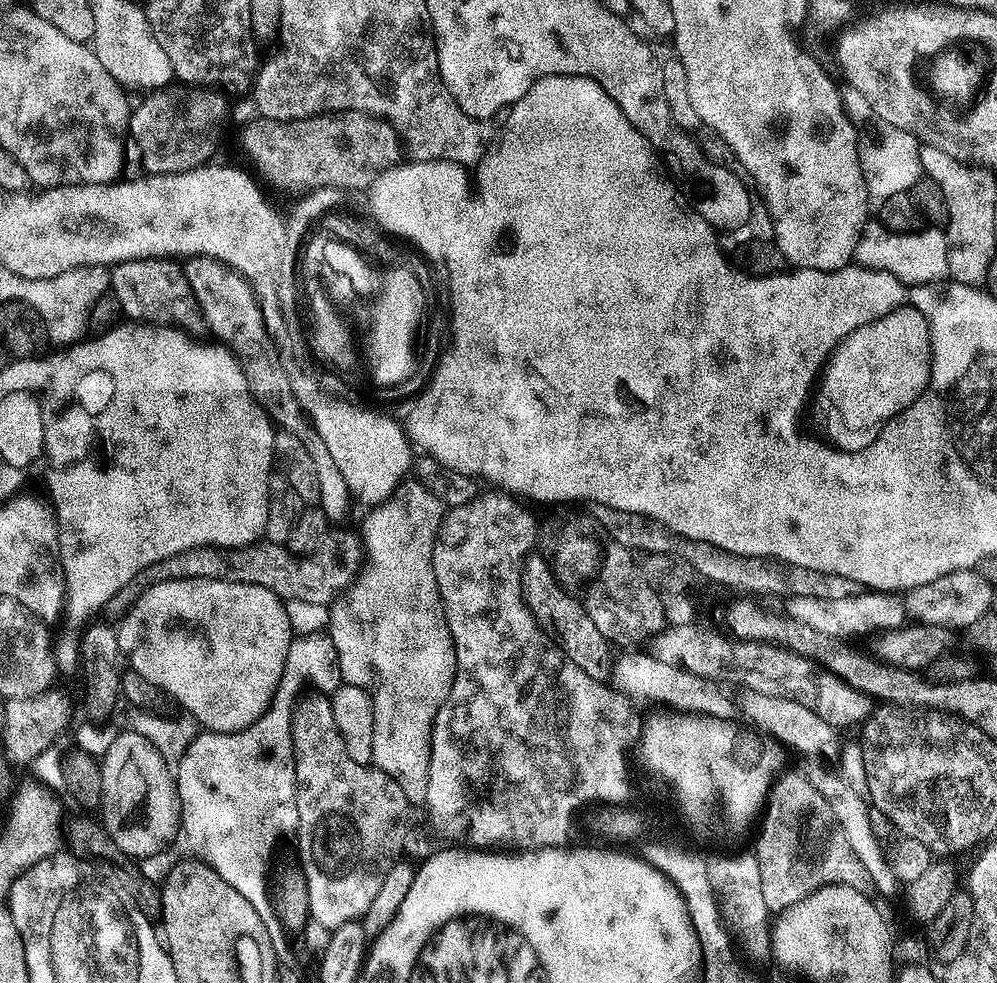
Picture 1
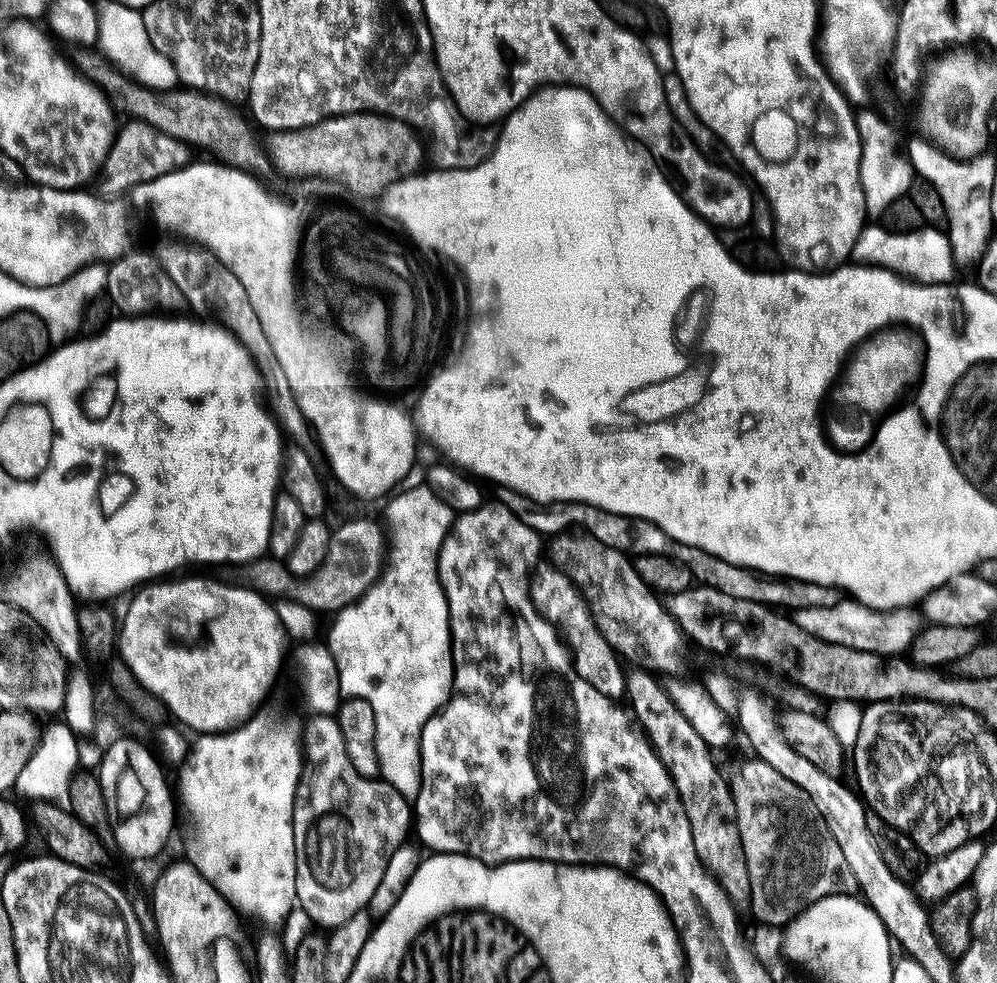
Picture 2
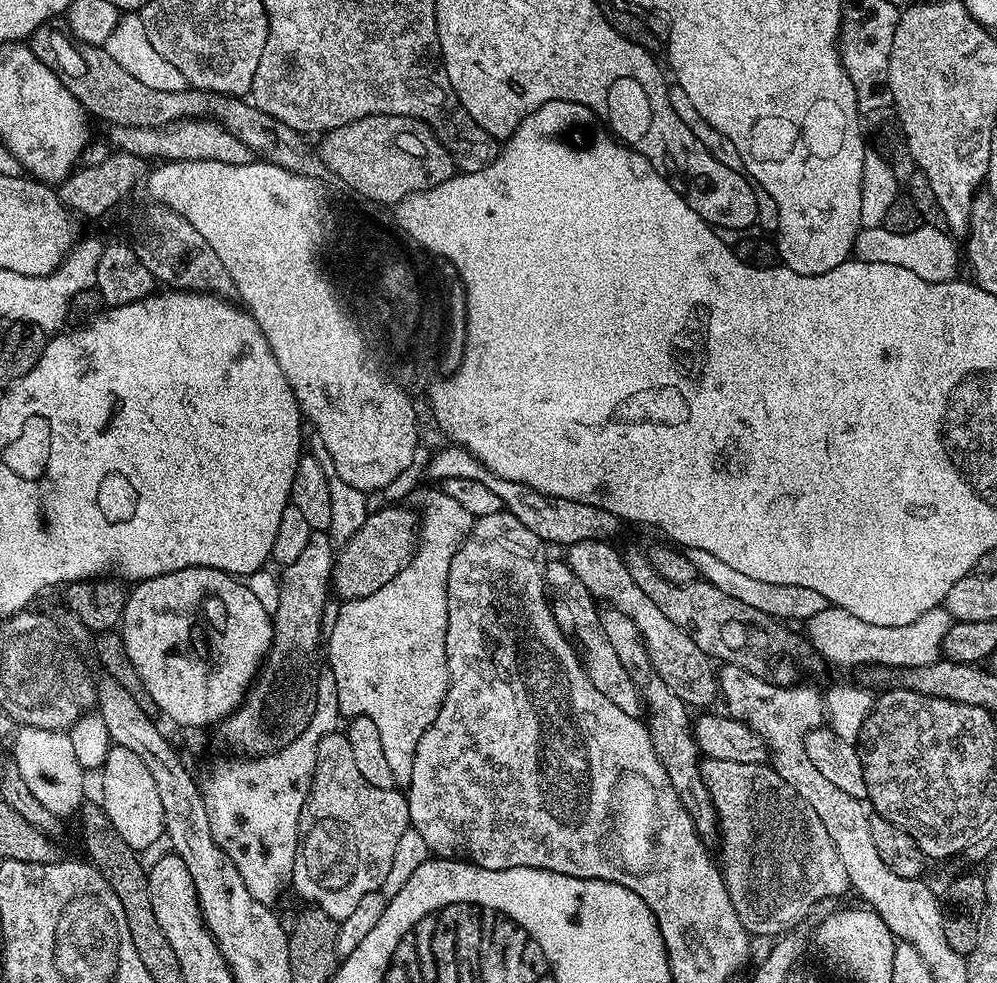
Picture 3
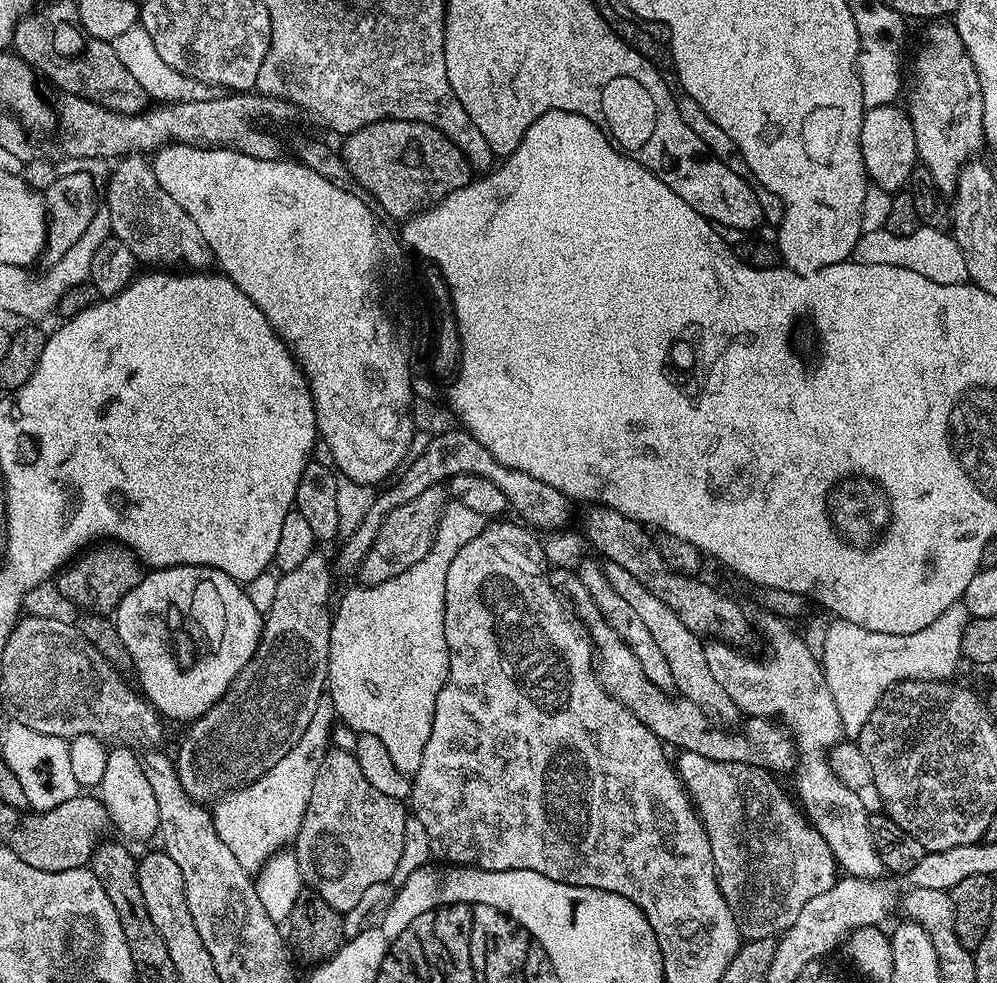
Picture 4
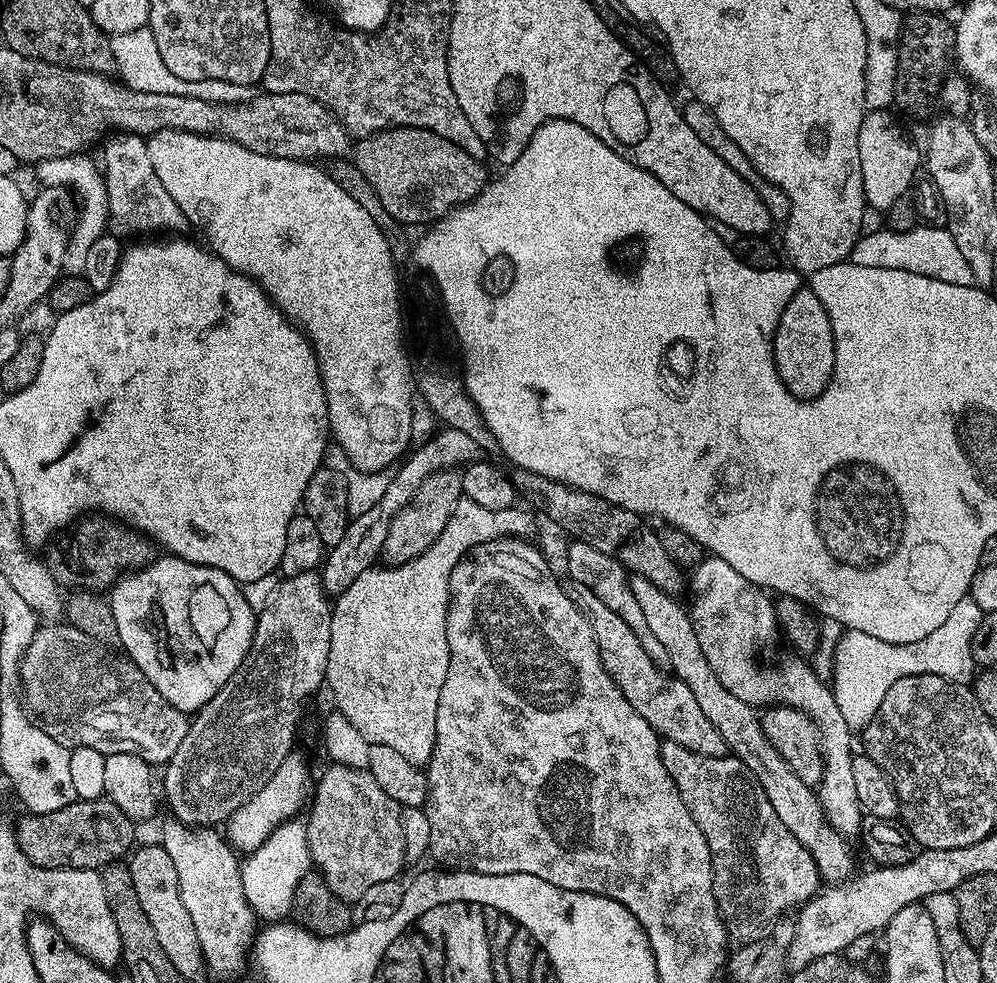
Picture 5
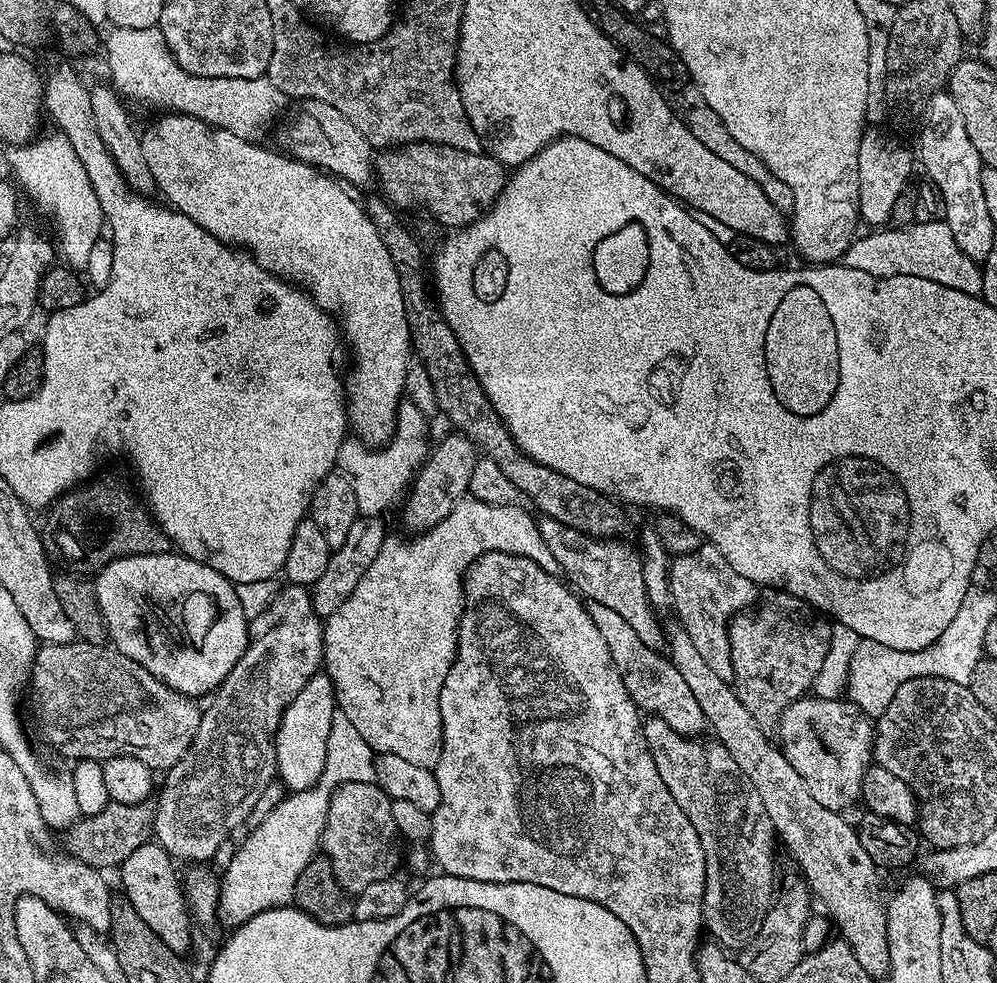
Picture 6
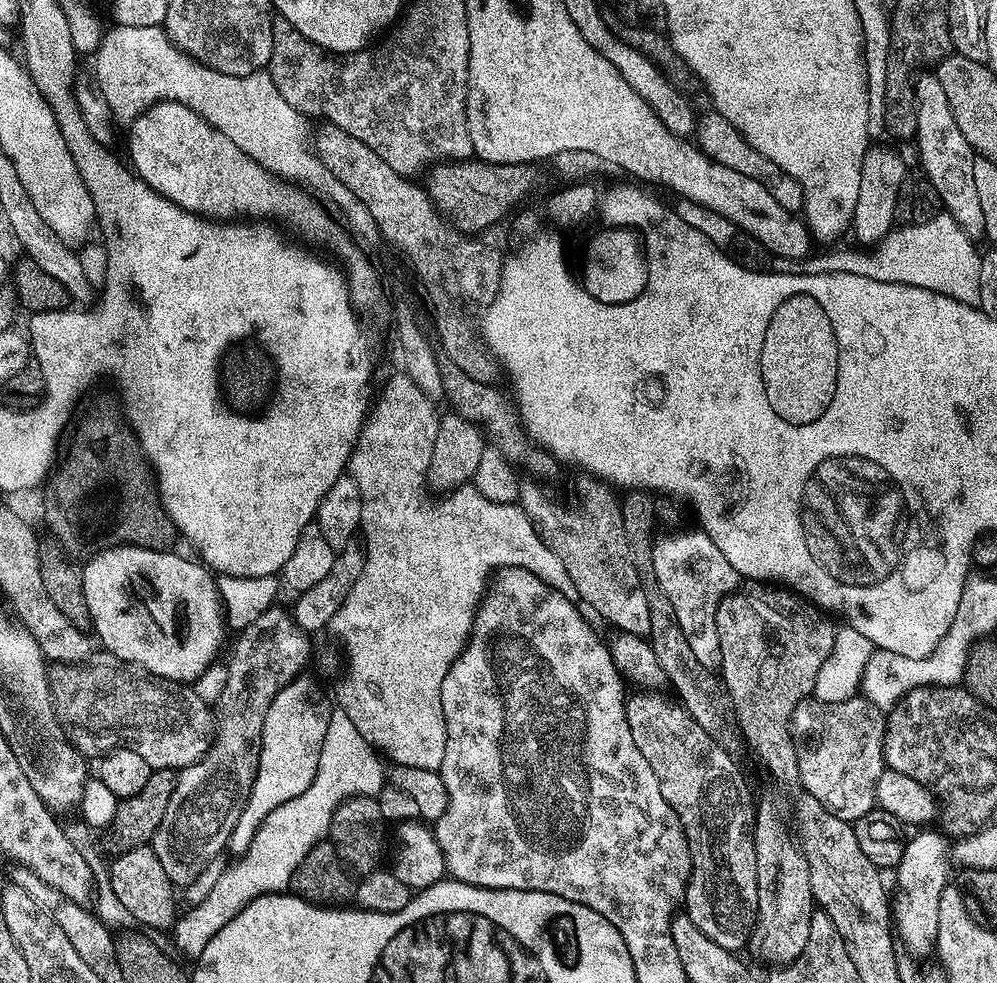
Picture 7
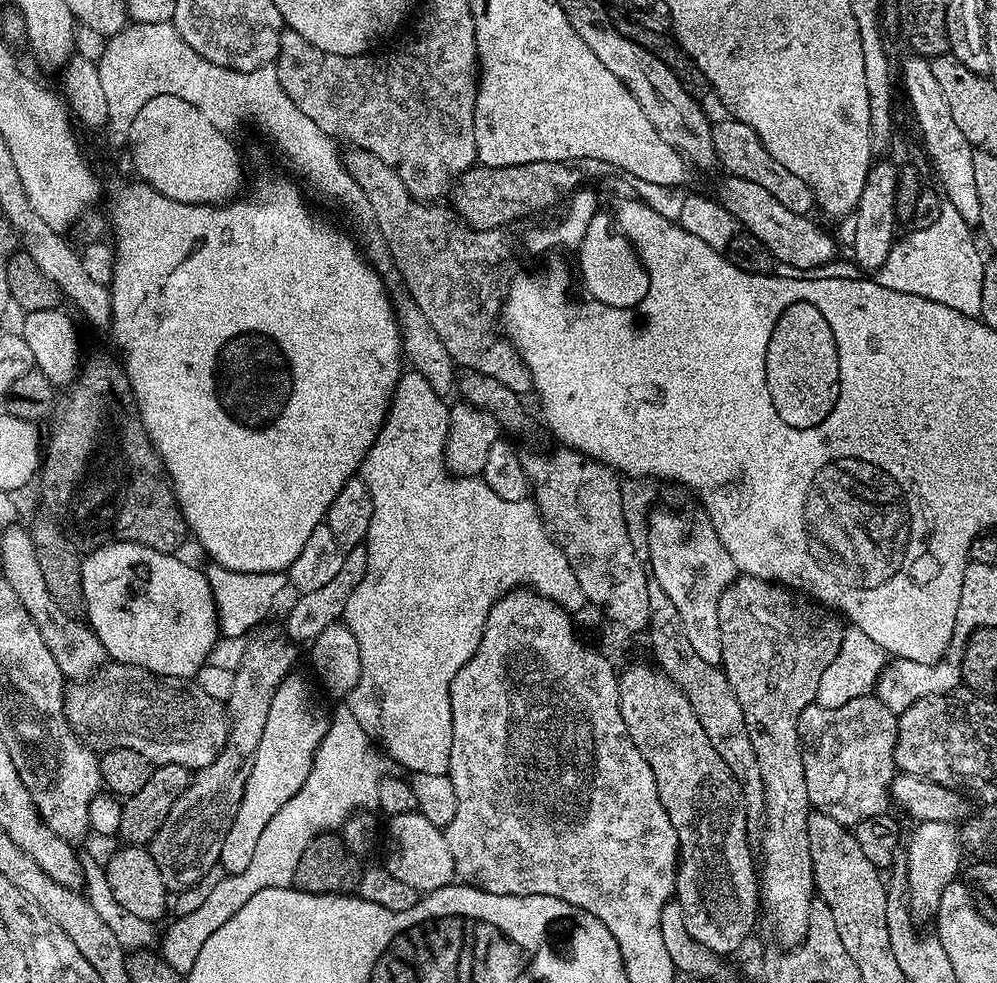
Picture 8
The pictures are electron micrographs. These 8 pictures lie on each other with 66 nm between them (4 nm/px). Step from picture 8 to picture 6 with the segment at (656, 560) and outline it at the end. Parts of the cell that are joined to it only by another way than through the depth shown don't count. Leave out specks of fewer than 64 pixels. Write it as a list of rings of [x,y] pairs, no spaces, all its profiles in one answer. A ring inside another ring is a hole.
[[[704,542],[688,554],[675,557],[668,566],[669,594],[675,619],[690,634],[698,654],[702,654],[706,666],[724,680],[733,679],[728,641],[728,621],[736,615],[751,609],[758,599],[758,586],[750,578],[742,578],[713,544]]]

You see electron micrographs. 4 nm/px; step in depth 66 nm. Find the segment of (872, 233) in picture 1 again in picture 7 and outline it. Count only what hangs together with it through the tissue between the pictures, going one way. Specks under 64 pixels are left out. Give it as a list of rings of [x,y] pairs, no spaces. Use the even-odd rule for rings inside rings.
[[[941,214],[934,217],[930,222],[915,222],[896,226],[891,232],[885,234],[875,246],[867,250],[861,250],[859,247],[848,248],[845,252],[832,252],[836,250],[820,250],[817,256],[811,255],[803,261],[791,260],[785,256],[775,257],[774,271],[778,274],[798,274],[803,271],[806,276],[814,274],[862,274],[862,278],[874,278],[874,282],[894,282],[895,284],[909,284],[910,286],[922,286],[926,290],[934,290],[946,294],[963,304],[979,305],[979,287],[981,285],[980,265],[981,253],[976,252],[973,237],[967,236],[954,222],[954,218],[947,214]]]

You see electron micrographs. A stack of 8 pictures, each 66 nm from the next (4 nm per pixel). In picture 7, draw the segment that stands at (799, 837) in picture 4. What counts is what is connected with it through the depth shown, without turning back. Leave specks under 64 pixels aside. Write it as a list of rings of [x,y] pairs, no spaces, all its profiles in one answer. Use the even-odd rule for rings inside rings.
[[[640,694],[644,696],[636,696],[627,701],[628,721],[630,722],[630,730],[634,734],[634,746],[638,746],[638,750],[642,750],[642,758],[646,758],[646,762],[650,762],[650,766],[654,770],[654,778],[658,778],[658,790],[662,790],[662,798],[666,798],[666,802],[670,802],[670,806],[674,810],[674,814],[678,814],[678,818],[684,824],[684,833],[688,839],[688,849],[692,855],[692,878],[688,881],[688,888],[684,892],[683,911],[690,918],[690,922],[694,922],[694,926],[698,926],[698,930],[702,930],[702,934],[706,934],[706,938],[710,938],[714,942],[718,942],[718,946],[722,946],[726,950],[734,953],[741,951],[740,947],[747,945],[752,938],[752,930],[756,926],[756,907],[758,906],[758,886],[756,885],[756,855],[754,854],[754,826],[756,825],[757,801],[752,801],[752,792],[748,789],[748,784],[744,781],[744,776],[740,773],[738,765],[732,761],[732,756],[719,744],[713,733],[707,732],[698,726],[698,722],[691,717],[685,708],[677,703],[670,704],[666,700],[662,700],[656,696],[658,694]]]

